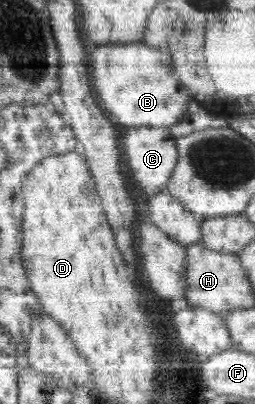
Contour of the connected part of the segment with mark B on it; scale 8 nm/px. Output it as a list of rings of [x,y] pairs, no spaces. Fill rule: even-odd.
[[[136,42],[98,46],[90,52],[87,67],[92,68],[91,86],[95,92],[95,100],[115,124],[129,127],[169,127],[182,118],[191,101],[190,94],[188,89],[182,88],[182,83],[170,70],[170,64],[162,64],[166,60],[170,60],[170,56],[164,54],[162,49],[154,50]]]

